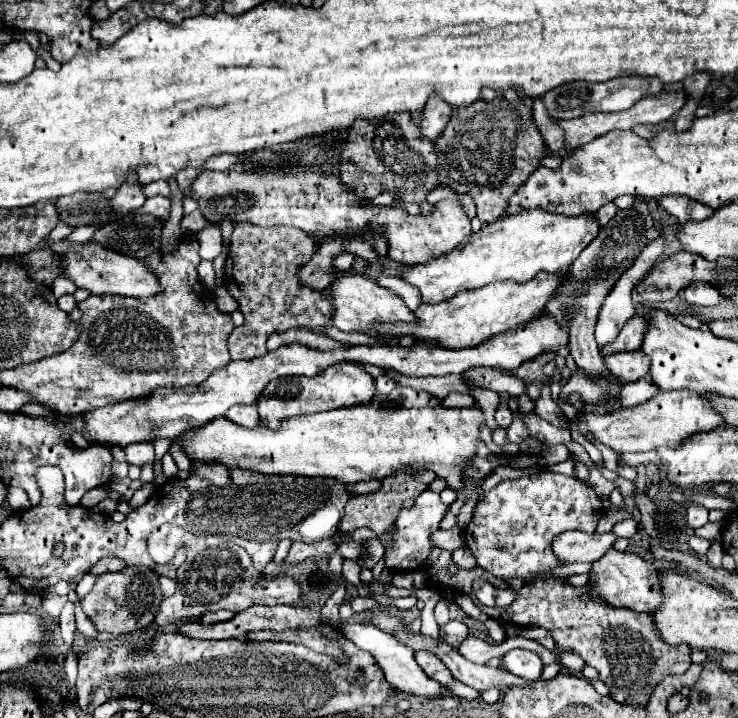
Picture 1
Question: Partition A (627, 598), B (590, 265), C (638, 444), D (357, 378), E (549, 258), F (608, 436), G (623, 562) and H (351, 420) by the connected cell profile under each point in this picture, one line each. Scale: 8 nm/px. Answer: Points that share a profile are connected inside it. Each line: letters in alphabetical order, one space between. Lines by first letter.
A G
B
C F
D
E
H

